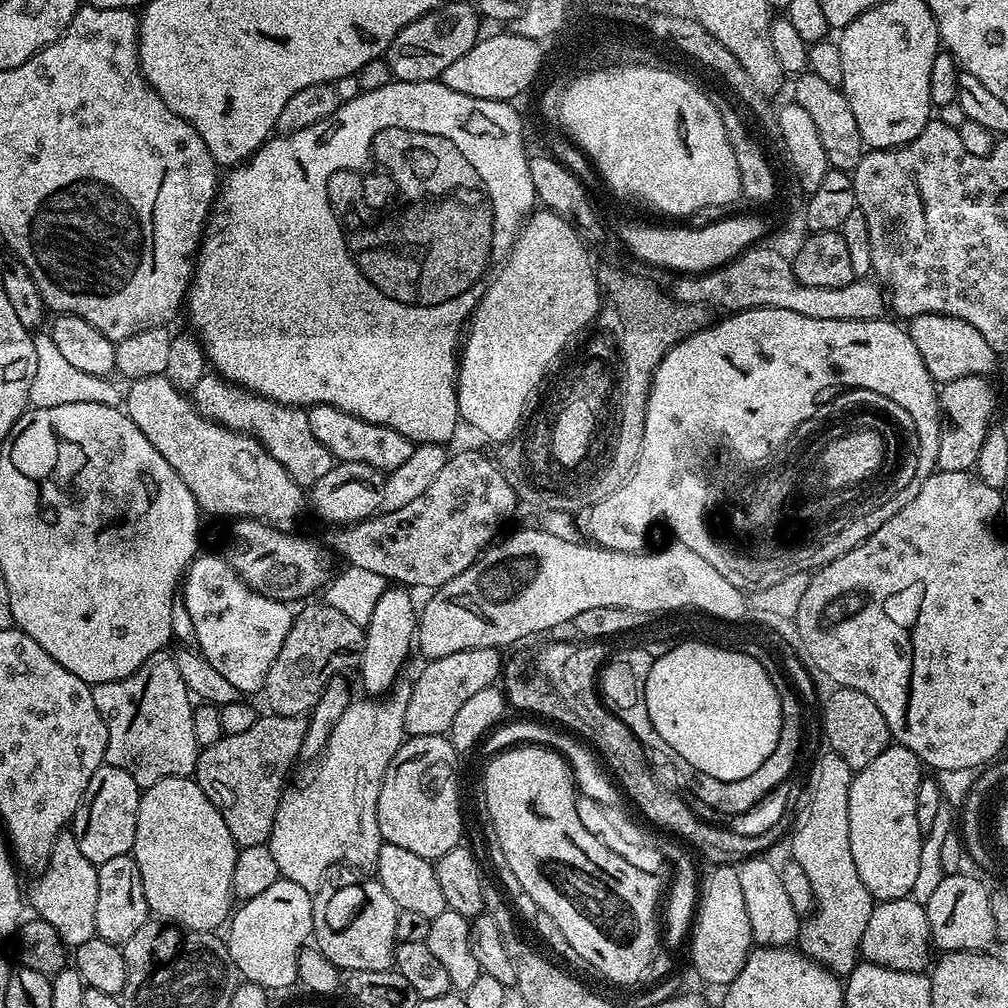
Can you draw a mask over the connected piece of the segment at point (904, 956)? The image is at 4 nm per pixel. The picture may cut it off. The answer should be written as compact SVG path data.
M911 897L884 900L875 903L870 914L869 925L860 943L861 957L867 962L899 972L921 972L927 969L932 951L929 934L927 907Z

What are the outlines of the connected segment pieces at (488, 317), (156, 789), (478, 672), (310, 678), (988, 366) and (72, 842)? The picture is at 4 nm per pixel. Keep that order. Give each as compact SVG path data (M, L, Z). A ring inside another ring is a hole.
M533 211L516 238L511 256L504 261L470 317L470 327L458 360L456 397L463 423L477 428L491 442L507 442L514 434L524 407L539 389L549 366L555 362L560 344L564 344L564 336L580 328L580 324L592 316L592 308L596 308L596 288L592 288L588 260L584 260L584 252L580 252L581 238L571 223L558 213Z
M192 776L162 778L158 782L154 782L154 786L141 791L140 805L138 806L138 826L134 830L134 846L130 855L138 862L138 874L142 874L142 890L146 890L148 910L153 917L159 918L169 925L179 926L189 932L216 932L219 929L219 924L222 923L221 925L223 925L229 919L234 908L232 900L234 901L233 884L235 882L237 853L238 849L230 834L230 829L226 826L226 822L222 822L222 814L218 814L214 802L210 802L210 798L206 798L206 794L202 794L202 786L198 786Z
M495 648L462 650L458 654L446 654L446 658L427 661L420 677L412 680L410 702L406 702L404 731L408 736L442 736L454 722L454 714L478 690L493 687L501 679L501 653Z
M317 602L305 603L301 612L297 611L292 618L290 634L286 634L286 642L282 642L282 650L278 650L278 658L270 665L266 674L266 682L262 689L262 696L268 699L268 704L277 716L304 716L315 708L318 698L326 690L326 682L335 676L344 676L348 671L359 669L360 659L364 653L364 628L350 622L342 610L334 610L334 606Z
M918 314L907 321L906 331L914 346L918 346L918 354L922 354L922 362L926 362L926 370L930 370L937 385L943 386L967 376L993 375L998 363L997 354L970 322L946 314Z
M65 830L61 832L54 842L50 850L50 858L45 868L39 869L36 881L32 884L32 889L27 889L26 900L32 903L32 908L39 919L50 922L50 926L54 926L54 930L58 934L58 938L69 949L76 949L82 946L82 942L90 942L90 938L96 935L96 927L94 926L94 906L98 906L98 874L96 873L97 865L90 862L90 858L86 858L86 854L82 854L82 850L78 850L78 842L73 838L71 831Z

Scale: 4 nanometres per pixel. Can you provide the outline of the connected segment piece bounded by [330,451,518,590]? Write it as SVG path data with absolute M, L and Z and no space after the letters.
M455 452L449 455L446 466L442 466L442 470L438 473L438 478L434 478L434 482L430 482L430 487L423 494L418 494L418 498L414 498L414 502L409 502L407 506L402 506L393 512L384 510L375 516L368 517L367 520L358 520L354 524L346 524L335 529L336 532L332 536L331 549L340 554L341 558L351 567L358 570L371 570L373 574L382 574L385 582L391 582L396 586L407 586L409 589L428 588L427 590L435 590L442 587L446 582L450 582L454 578L458 578L458 574L462 574L462 570L466 570L474 561L480 557L483 552L487 552L490 545L497 539L496 531L499 530L500 524L504 524L508 520L508 515L515 510L518 505L518 497L516 491L510 486L510 482L504 476L503 467L491 455L483 456L480 452Z

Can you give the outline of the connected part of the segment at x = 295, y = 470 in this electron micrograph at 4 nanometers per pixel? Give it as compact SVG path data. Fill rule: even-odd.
M205 374L198 378L198 386L190 393L192 405L207 420L220 424L235 432L241 432L254 439L270 453L302 486L311 486L318 482L318 478L330 474L333 466L332 455L318 438L314 438L310 430L310 418L303 407L294 404L279 404L270 398L251 392L249 388L242 388L238 384L231 384L216 374Z

